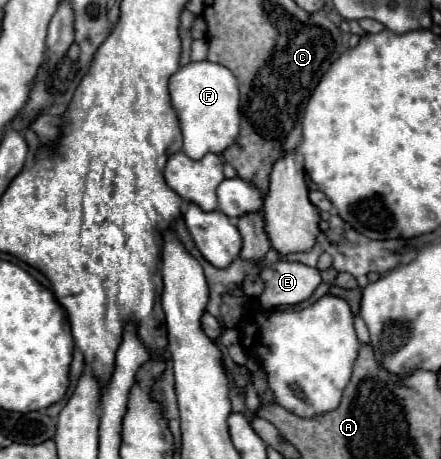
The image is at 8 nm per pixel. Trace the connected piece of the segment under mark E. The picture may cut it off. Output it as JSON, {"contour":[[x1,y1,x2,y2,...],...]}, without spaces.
{"contour":[[276,262,270,268,260,270,264,280,264,292,258,298,262,310,270,312,274,306,280,304,300,304,312,298,314,290,320,286,322,278,316,268,310,268,300,262]]}

